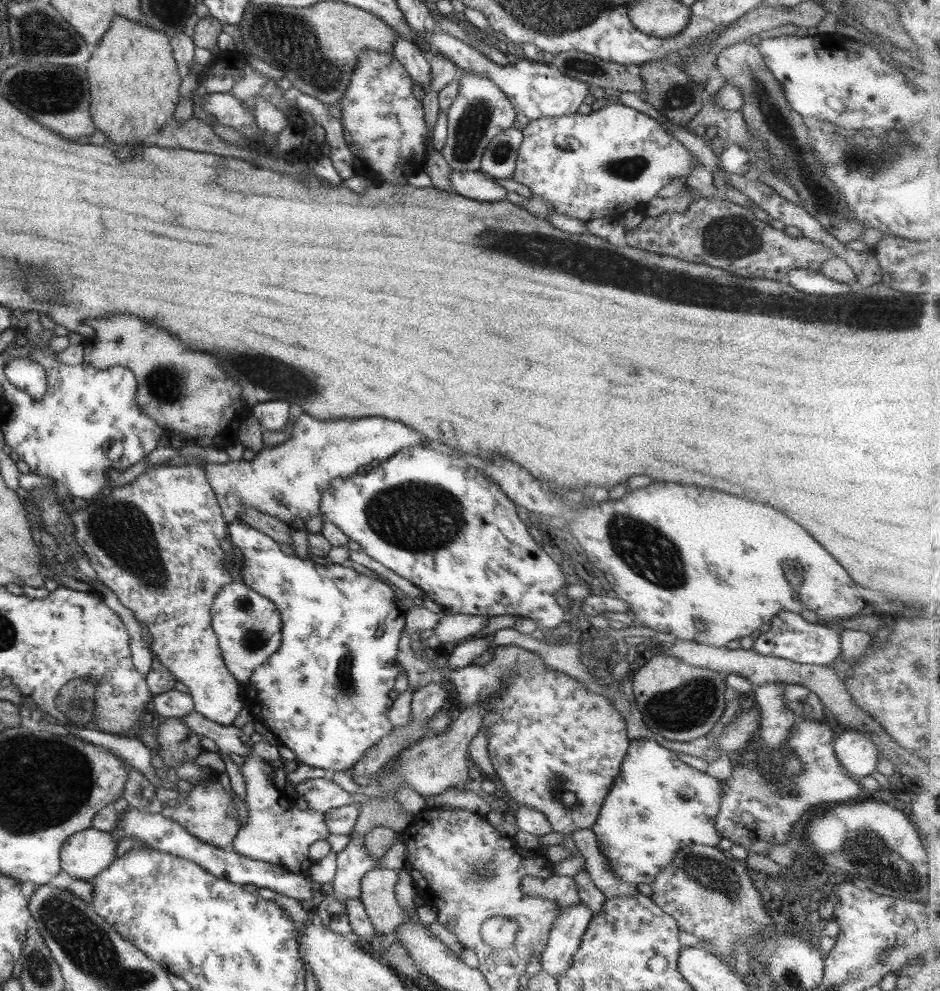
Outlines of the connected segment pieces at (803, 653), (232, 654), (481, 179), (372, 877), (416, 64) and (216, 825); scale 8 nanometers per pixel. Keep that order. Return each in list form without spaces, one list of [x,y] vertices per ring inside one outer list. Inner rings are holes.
[[[786,610],[779,611],[771,617],[769,629],[759,634],[752,644],[752,648],[751,650],[755,654],[825,668],[833,666],[841,653],[838,627],[821,622],[806,622],[801,615]]]
[[[231,582],[217,592],[210,610],[210,625],[217,635],[225,668],[239,687],[245,686],[255,668],[265,662],[281,645],[282,624],[277,607],[239,582]]]
[[[481,170],[453,172],[449,174],[449,185],[452,191],[463,198],[479,202],[491,202],[505,199],[505,189],[494,183]]]
[[[387,868],[368,870],[360,878],[359,900],[364,904],[364,911],[374,928],[377,939],[389,932],[393,932],[400,924],[418,921],[417,918],[408,918],[405,911],[399,906],[394,897],[394,886],[397,882],[397,871]]]
[[[395,36],[391,56],[401,64],[409,78],[425,91],[430,89],[429,64],[416,46],[406,38]]]
[[[214,779],[213,781],[195,783],[185,799],[181,799],[176,803],[164,804],[160,813],[165,818],[182,826],[185,832],[188,832],[197,840],[222,849],[231,846],[232,840],[238,831],[239,824],[235,810],[236,806],[231,800],[229,792]]]

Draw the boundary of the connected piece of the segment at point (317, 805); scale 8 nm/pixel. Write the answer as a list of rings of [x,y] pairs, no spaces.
[[[327,776],[322,778],[305,779],[294,786],[297,799],[301,798],[307,808],[325,814],[328,810],[339,808],[352,802],[351,795],[335,785]]]

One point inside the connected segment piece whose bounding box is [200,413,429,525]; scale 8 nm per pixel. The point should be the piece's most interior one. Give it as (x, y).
(286, 480)

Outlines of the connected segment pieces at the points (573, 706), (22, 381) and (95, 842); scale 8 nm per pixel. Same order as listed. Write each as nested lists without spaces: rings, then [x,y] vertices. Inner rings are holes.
[[[498,646],[485,666],[437,668],[424,652],[421,662],[431,665],[436,677],[445,678],[454,686],[452,698],[460,709],[486,702],[481,724],[486,749],[496,773],[499,793],[510,804],[528,806],[544,814],[551,831],[563,834],[564,838],[571,837],[574,830],[593,826],[612,782],[619,774],[629,741],[626,723],[604,696],[589,692],[580,682],[562,672],[546,669],[535,652],[527,652],[519,646]]]
[[[25,356],[6,362],[4,375],[13,386],[26,391],[33,399],[41,400],[46,393],[46,374],[42,366]]]
[[[93,827],[80,830],[61,845],[60,870],[73,879],[91,881],[116,860],[115,847],[108,832]]]

